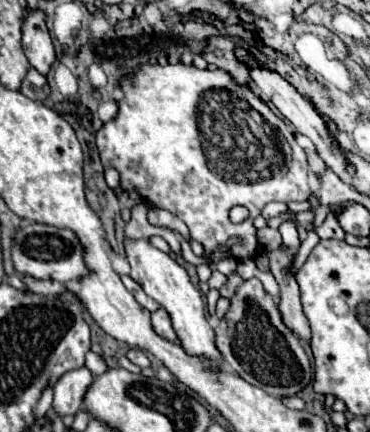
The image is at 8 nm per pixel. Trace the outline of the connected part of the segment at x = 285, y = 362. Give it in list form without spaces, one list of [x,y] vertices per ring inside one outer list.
[[[249,278],[237,288],[227,316],[215,328],[215,340],[229,368],[271,396],[295,396],[311,384],[309,358],[299,338],[281,322],[277,302],[263,290],[259,278]]]

